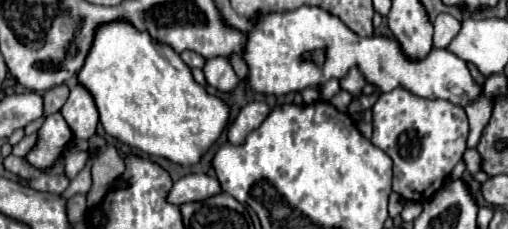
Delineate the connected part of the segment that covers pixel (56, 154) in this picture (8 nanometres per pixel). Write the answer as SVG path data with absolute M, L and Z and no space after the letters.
M60 113L46 117L36 135L36 145L26 153L26 161L36 169L52 167L74 139L72 129Z

